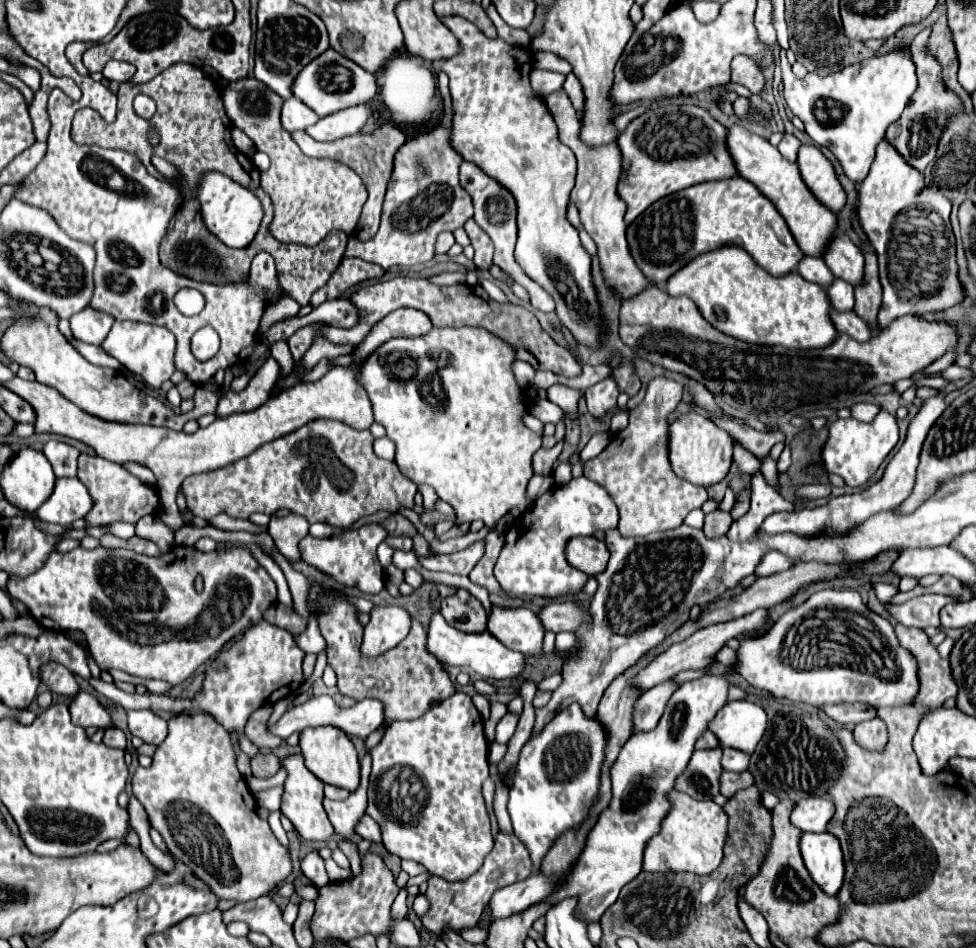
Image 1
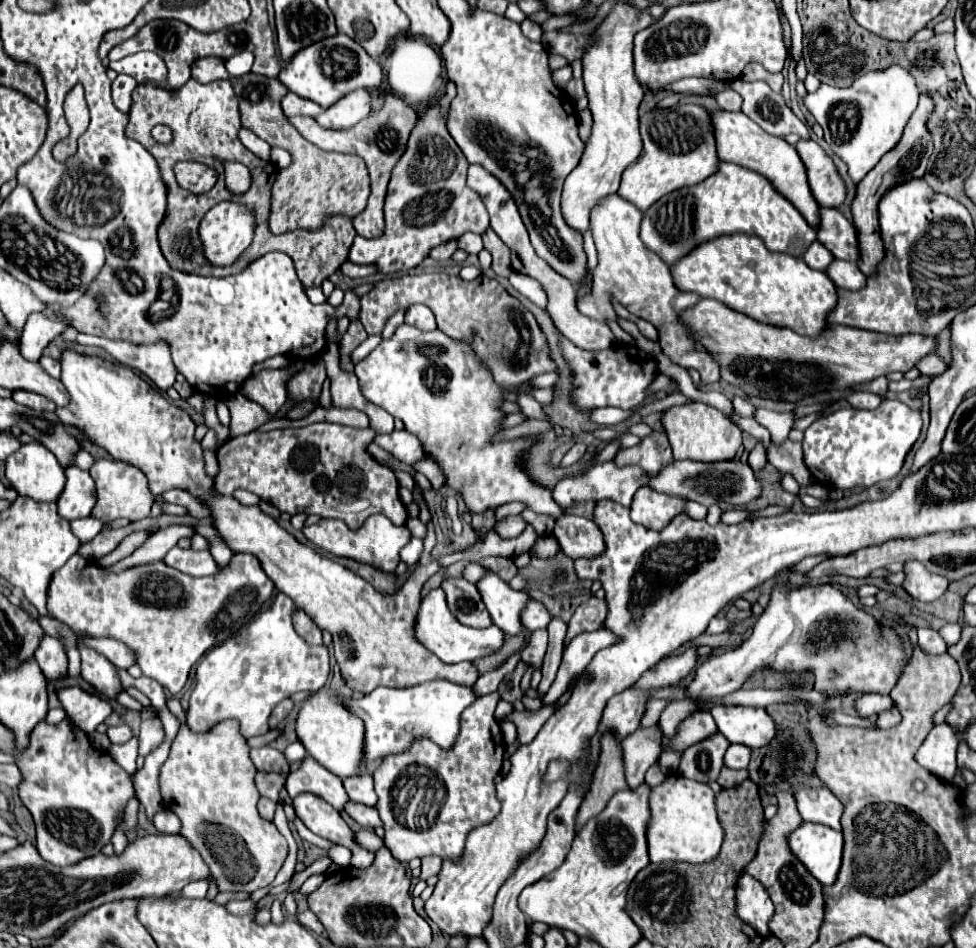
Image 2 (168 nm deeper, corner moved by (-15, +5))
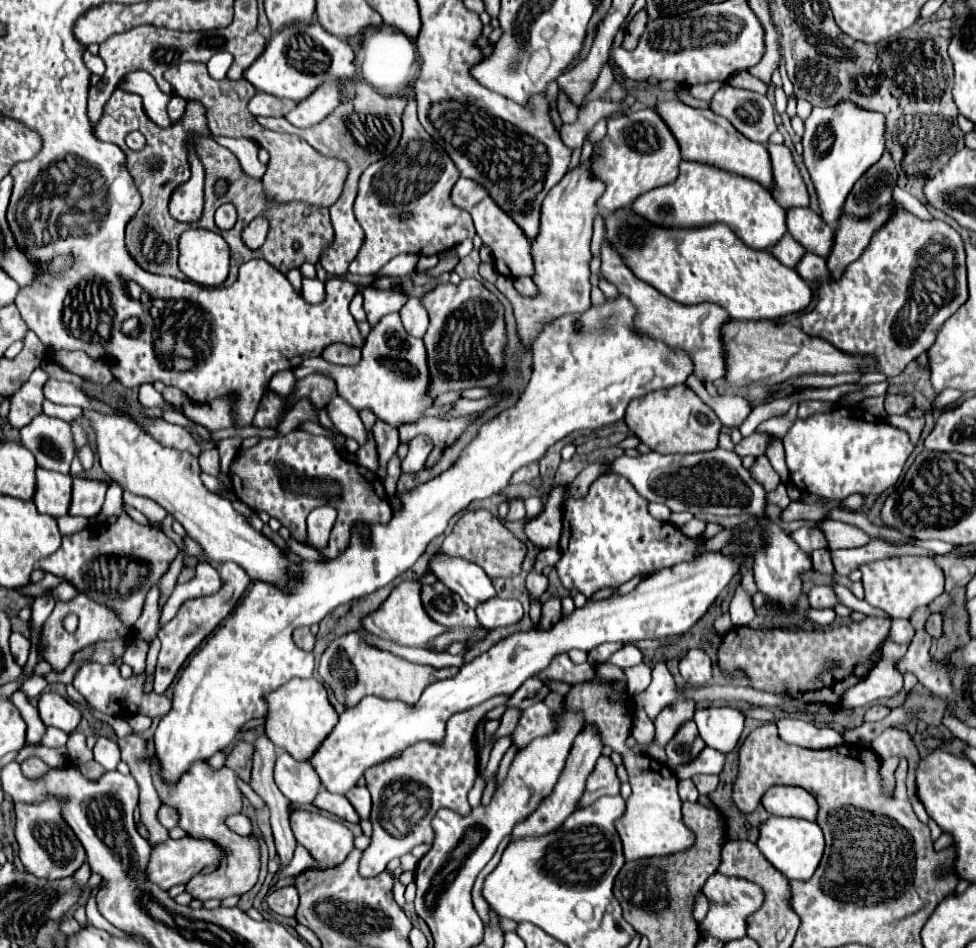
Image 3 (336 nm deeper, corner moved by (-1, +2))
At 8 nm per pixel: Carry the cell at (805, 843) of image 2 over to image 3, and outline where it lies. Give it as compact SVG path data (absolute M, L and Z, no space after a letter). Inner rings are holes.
M771 816L759 828L757 846L763 852L763 856L789 880L809 880L823 858L825 838L823 838L823 830L815 822L801 820L801 818Z

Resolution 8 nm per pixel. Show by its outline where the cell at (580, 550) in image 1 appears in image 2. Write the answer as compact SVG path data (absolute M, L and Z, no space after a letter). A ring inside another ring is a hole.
M563 515L557 519L553 537L557 539L561 551L571 557L591 557L603 551L603 535L599 527L587 517Z

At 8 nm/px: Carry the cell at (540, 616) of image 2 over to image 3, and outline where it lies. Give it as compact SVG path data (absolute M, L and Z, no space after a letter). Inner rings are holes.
M491 598L477 606L477 618L483 628L495 630L495 628L505 628L521 622L523 618L523 606L519 600L503 600L503 598Z

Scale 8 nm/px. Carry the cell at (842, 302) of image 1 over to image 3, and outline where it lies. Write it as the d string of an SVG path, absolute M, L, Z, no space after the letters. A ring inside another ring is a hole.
M805 254L803 260L797 266L797 272L801 274L803 280L807 280L809 284L815 284L817 280L831 280L833 276L829 274L829 268L825 266L825 258L817 256L817 254Z

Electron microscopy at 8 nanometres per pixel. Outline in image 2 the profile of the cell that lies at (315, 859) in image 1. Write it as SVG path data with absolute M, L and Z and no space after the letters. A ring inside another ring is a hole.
M311 875L311 877L299 887L299 893L301 893L301 895L309 895L309 893L313 893L313 891L323 883L323 879L325 879L325 875Z

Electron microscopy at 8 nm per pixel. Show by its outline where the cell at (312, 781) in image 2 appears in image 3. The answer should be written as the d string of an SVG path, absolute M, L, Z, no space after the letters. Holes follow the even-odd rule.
M279 752L275 762L275 784L291 804L307 806L321 790L321 780L309 762L297 762L287 752Z

